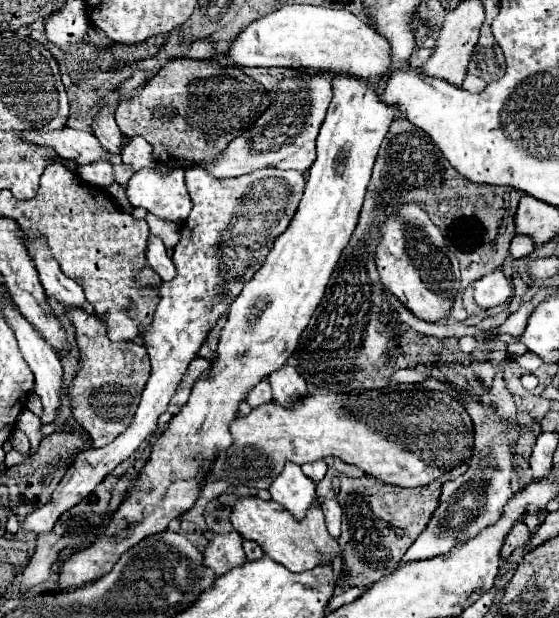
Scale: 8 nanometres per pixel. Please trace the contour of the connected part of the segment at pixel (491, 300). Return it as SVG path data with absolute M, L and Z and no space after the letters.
M498 269L478 279L472 287L474 287L474 299L482 309L492 309L492 307L502 305L512 293L512 283Z

